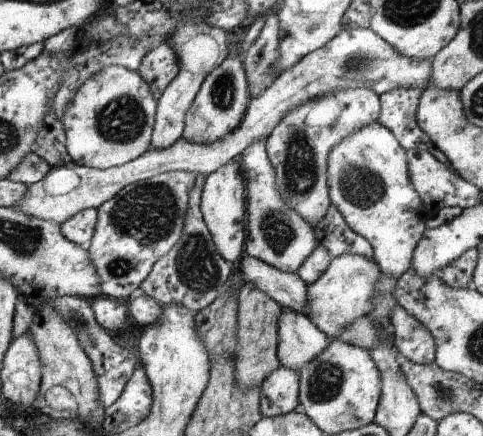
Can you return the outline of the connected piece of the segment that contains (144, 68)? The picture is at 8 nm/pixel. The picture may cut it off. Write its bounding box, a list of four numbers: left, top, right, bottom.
[138,42,181,98]

